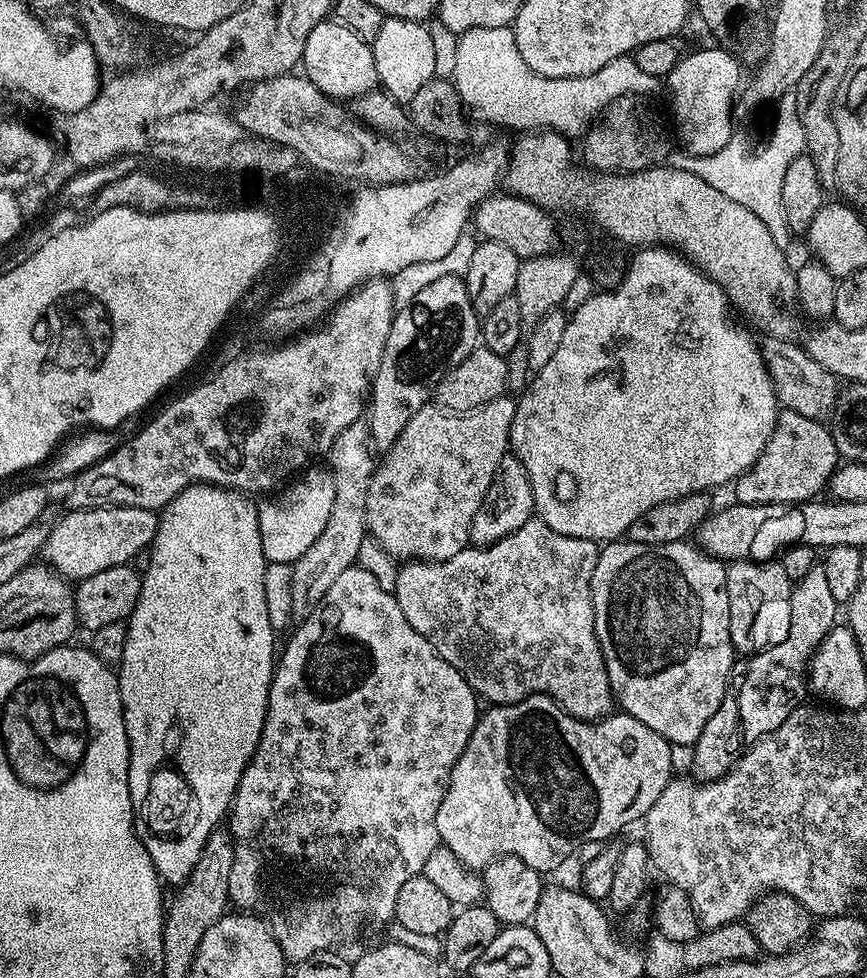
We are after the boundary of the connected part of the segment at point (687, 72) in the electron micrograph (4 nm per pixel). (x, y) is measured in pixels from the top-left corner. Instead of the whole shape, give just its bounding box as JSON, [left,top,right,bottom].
[666,46,738,157]

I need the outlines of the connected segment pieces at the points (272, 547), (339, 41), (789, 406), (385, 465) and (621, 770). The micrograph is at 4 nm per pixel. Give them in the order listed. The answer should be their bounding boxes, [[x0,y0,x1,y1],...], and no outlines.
[[256,468,334,564],[302,22,380,102],[760,336,841,421],[366,394,516,562],[436,696,674,874]]

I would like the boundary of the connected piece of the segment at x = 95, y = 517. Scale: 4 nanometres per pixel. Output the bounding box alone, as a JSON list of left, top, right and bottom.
[42,508,158,582]

